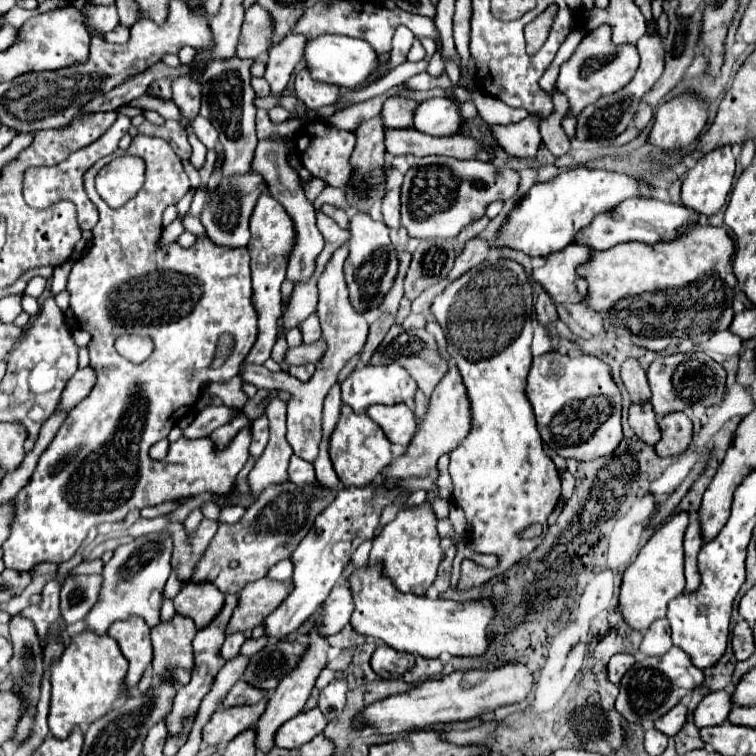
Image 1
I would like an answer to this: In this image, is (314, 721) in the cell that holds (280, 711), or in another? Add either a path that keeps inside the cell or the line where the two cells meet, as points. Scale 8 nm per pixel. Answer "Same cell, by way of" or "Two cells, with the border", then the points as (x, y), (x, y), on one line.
Two cells, with the border (275, 747), (274, 736), (278, 728), (284, 722), (291, 720), (303, 711)

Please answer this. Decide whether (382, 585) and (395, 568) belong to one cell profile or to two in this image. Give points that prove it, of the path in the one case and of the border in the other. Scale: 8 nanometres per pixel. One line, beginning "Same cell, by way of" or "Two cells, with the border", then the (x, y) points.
Two cells, with the border (370, 564), (383, 563), (383, 573), (388, 575), (388, 578), (392, 580), (394, 586), (400, 592), (414, 593), (420, 596), (427, 594)

